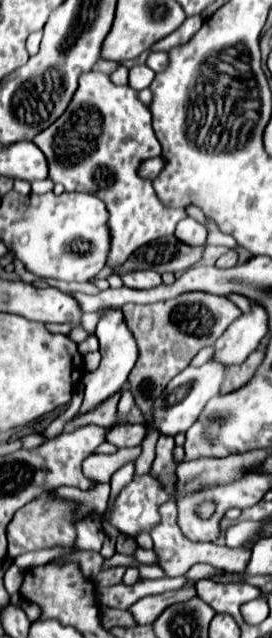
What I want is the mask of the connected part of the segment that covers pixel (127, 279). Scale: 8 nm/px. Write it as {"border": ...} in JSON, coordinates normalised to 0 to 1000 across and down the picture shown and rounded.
{"border":[[[496,423],[496,426],[445,426],[445,439],[474,451],[563,451],[592,445],[592,429],[563,423]]]}

